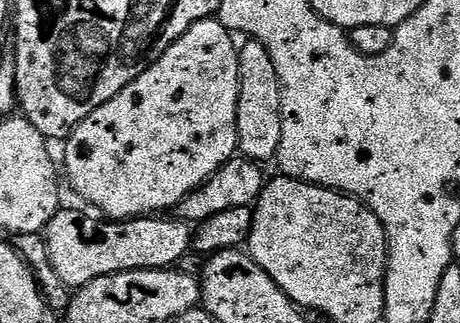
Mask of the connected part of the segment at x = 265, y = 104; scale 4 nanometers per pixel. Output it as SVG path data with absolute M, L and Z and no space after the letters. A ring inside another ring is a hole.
M248 38L238 48L238 78L240 93L238 94L238 142L239 155L257 162L275 161L276 151L282 142L282 94L278 82L278 70L274 70L274 62L266 46Z

